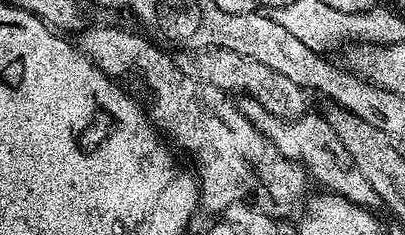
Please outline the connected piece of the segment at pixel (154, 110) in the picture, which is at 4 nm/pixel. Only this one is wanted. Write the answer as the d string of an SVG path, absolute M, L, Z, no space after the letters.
M102 24L99 28L87 26L82 29L76 43L99 70L117 80L131 96L141 101L150 119L154 121L155 128L163 137L169 138L175 145L178 143L194 159L193 167L196 169L198 203L201 211L222 214L228 206L232 206L232 202L244 200L255 204L269 216L283 218L282 216L292 215L293 217L294 207L298 203L299 207L307 195L306 169L296 161L284 158L284 154L276 150L276 146L266 135L258 132L256 126L244 116L238 109L237 103L227 93L221 92L219 88L208 82L200 82L200 78L192 78L192 74L184 74L177 59L173 55L169 56L165 52L167 51L165 47L159 46L141 31L138 32L129 32L126 28L113 28L110 24Z

